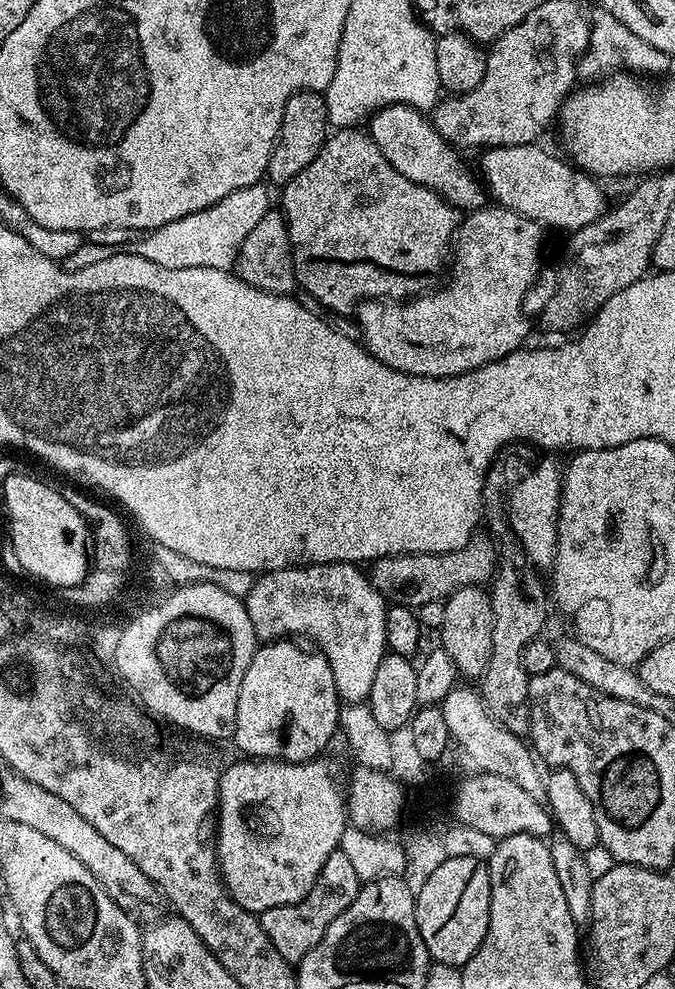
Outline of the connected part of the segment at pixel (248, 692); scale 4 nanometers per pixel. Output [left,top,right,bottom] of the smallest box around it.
[234,638,342,764]

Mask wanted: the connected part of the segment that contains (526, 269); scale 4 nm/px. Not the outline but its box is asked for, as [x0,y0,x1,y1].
[354,206,545,376]

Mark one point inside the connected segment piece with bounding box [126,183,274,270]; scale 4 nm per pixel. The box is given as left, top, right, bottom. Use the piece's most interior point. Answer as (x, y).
(211, 238)

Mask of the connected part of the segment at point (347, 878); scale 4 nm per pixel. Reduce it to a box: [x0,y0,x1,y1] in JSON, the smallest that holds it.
[259,850,362,966]

